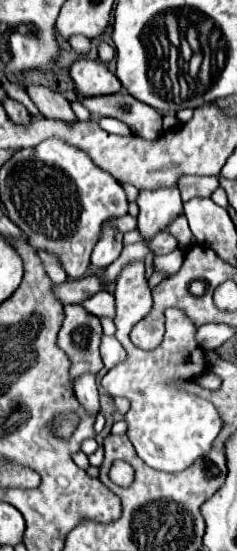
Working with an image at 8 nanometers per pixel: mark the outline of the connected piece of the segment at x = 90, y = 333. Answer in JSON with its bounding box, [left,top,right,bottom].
[57,306,103,384]

